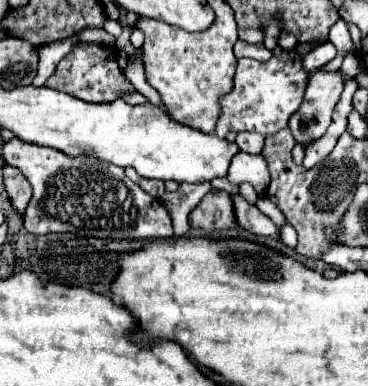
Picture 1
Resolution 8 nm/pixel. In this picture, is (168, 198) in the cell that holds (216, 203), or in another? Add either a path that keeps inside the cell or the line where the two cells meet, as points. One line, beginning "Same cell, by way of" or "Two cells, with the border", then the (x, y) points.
Two cells, with the border (192, 228), (189, 222), (191, 212), (197, 208), (201, 200), (209, 192), (214, 191)

